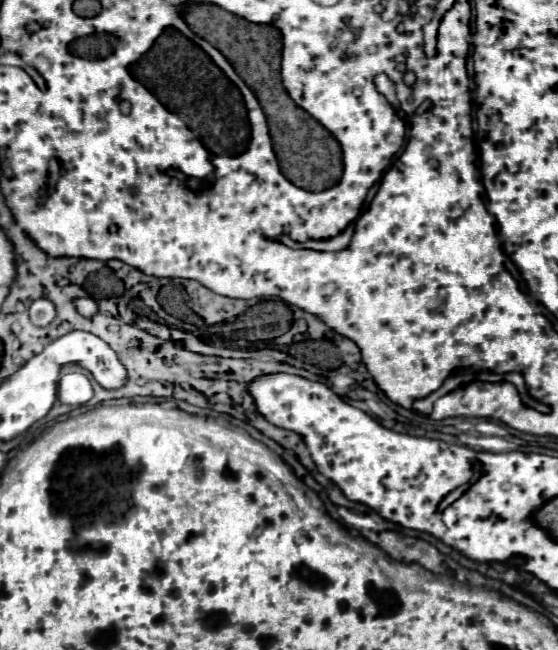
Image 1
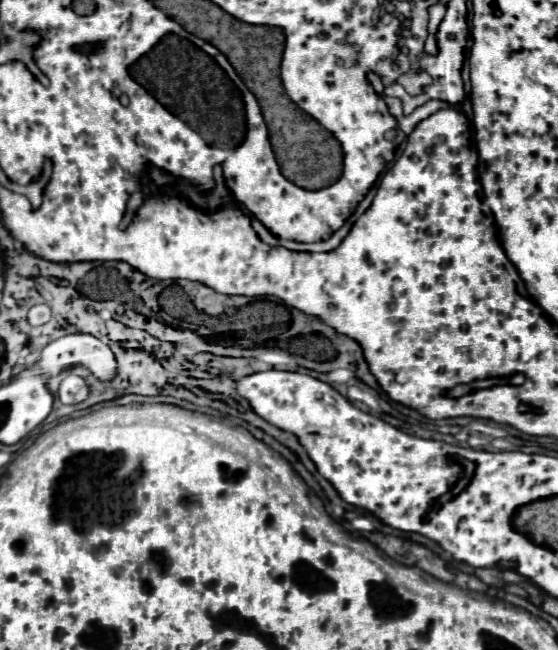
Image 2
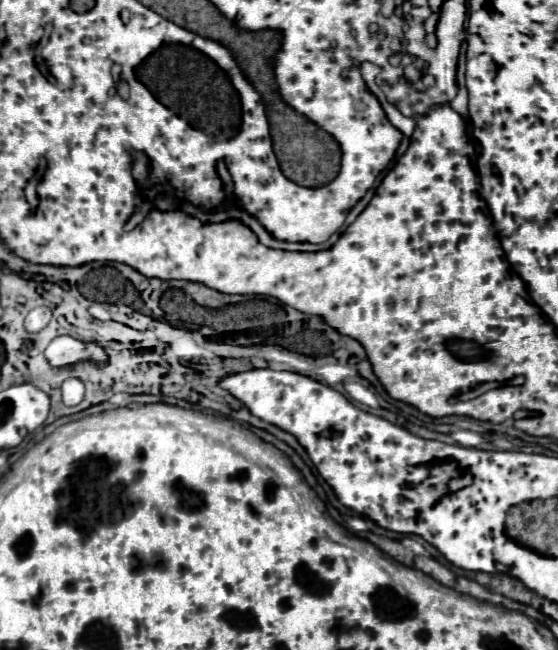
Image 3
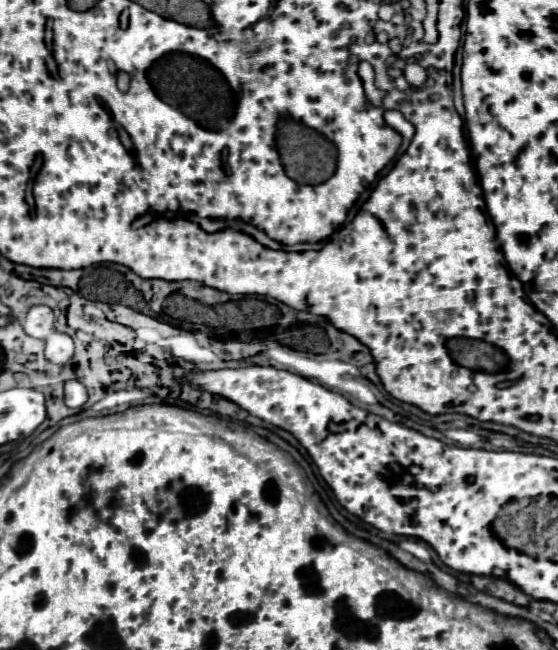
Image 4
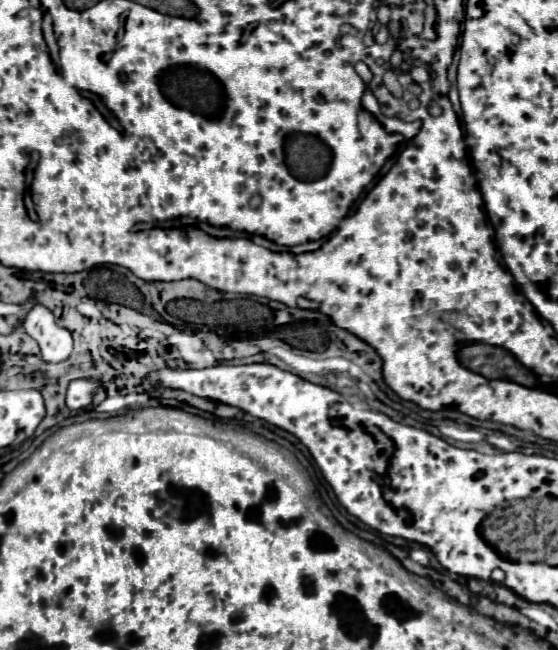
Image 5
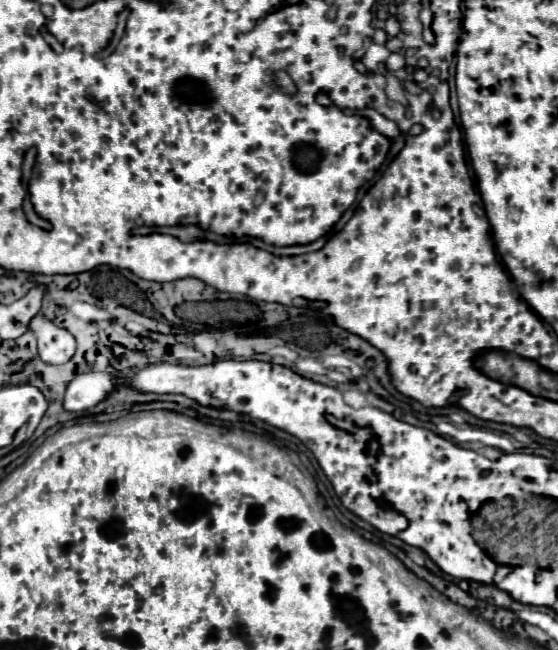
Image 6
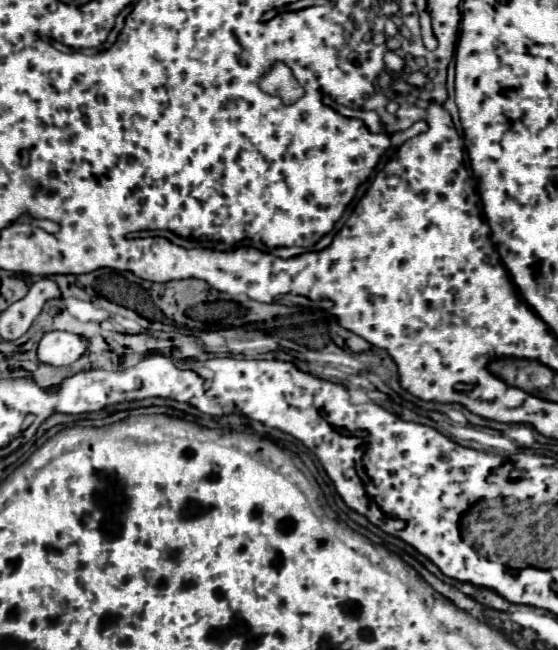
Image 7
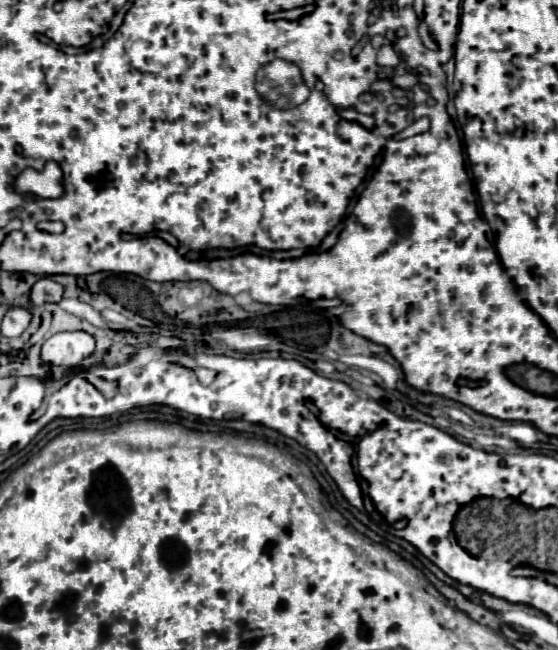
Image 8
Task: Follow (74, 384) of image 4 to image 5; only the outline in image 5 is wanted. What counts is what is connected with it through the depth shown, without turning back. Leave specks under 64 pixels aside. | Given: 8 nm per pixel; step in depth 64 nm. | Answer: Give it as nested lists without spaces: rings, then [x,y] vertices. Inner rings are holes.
[[[88,378],[72,380],[68,386],[68,392],[66,392],[66,406],[70,410],[82,410],[82,408],[90,406],[92,398],[100,386],[102,384],[98,380],[88,380]]]

